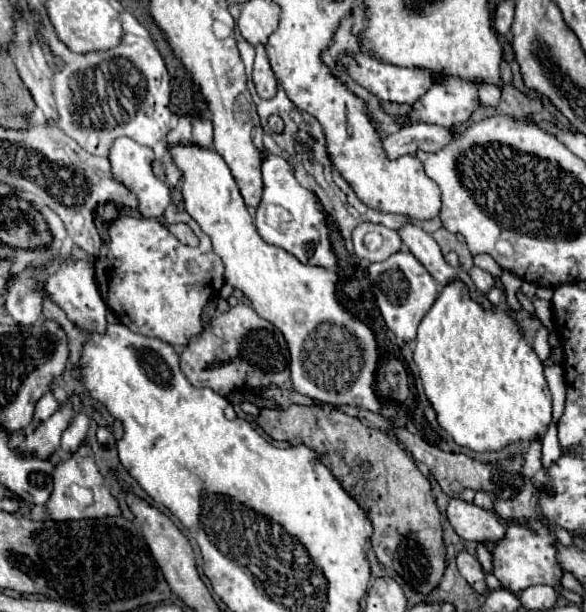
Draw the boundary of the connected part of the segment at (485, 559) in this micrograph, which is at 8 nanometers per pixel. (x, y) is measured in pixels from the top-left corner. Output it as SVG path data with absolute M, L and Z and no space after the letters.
M478 544L476 556L478 556L478 562L482 564L484 572L486 572L486 574L490 574L490 572L492 572L492 556L490 556L490 552L484 548L484 544Z

